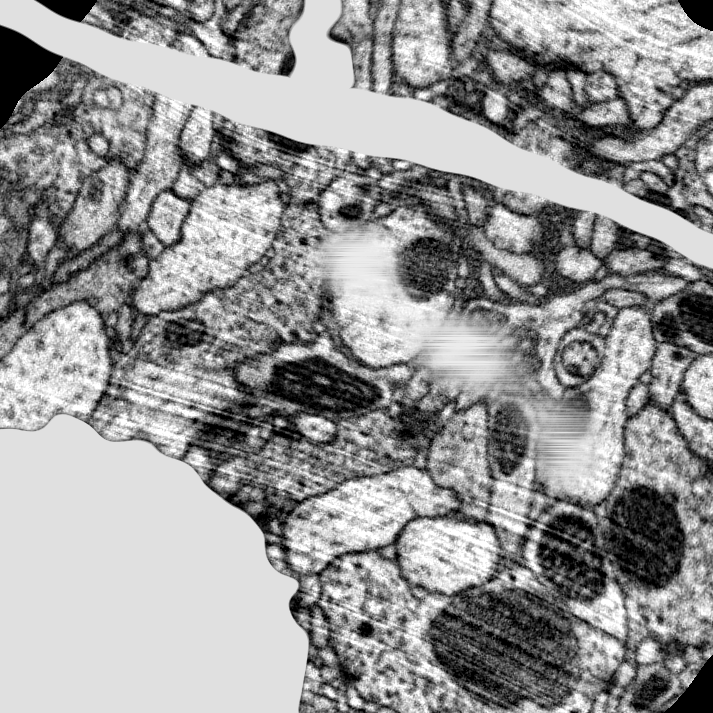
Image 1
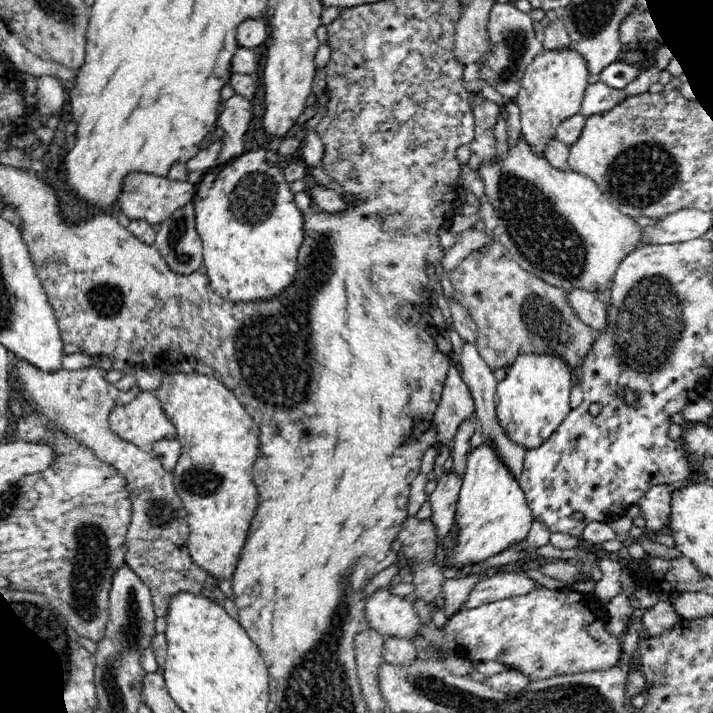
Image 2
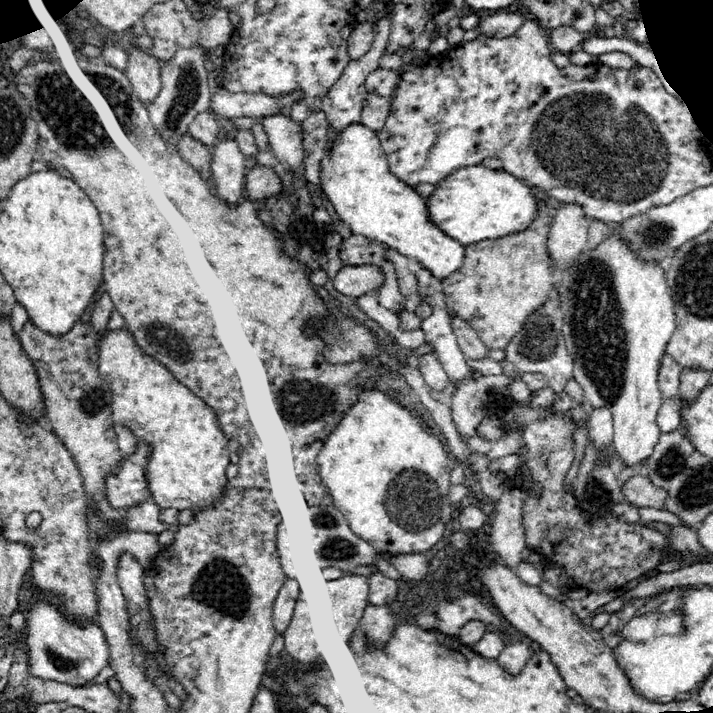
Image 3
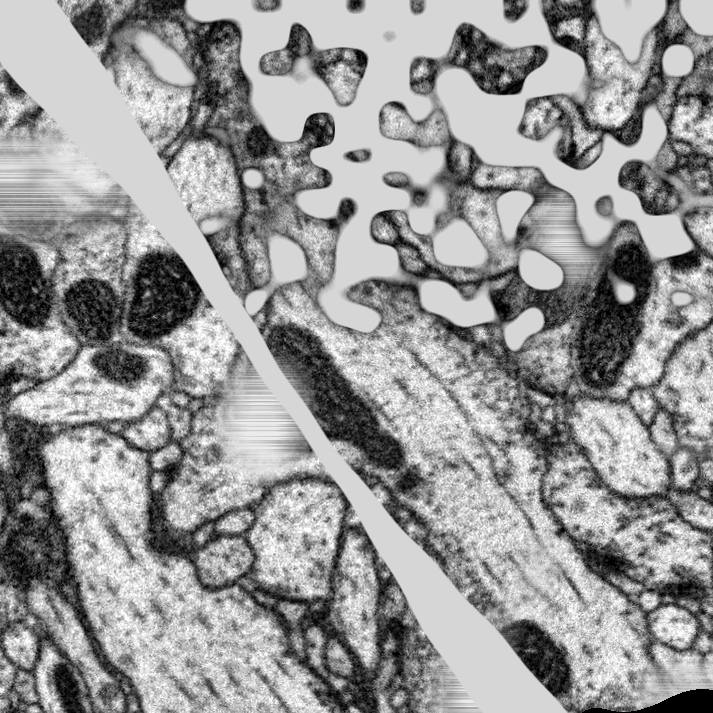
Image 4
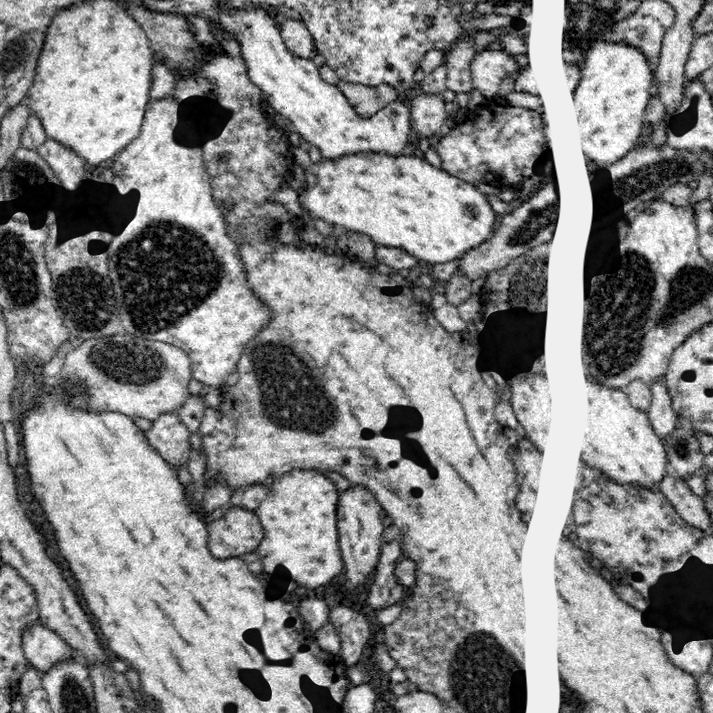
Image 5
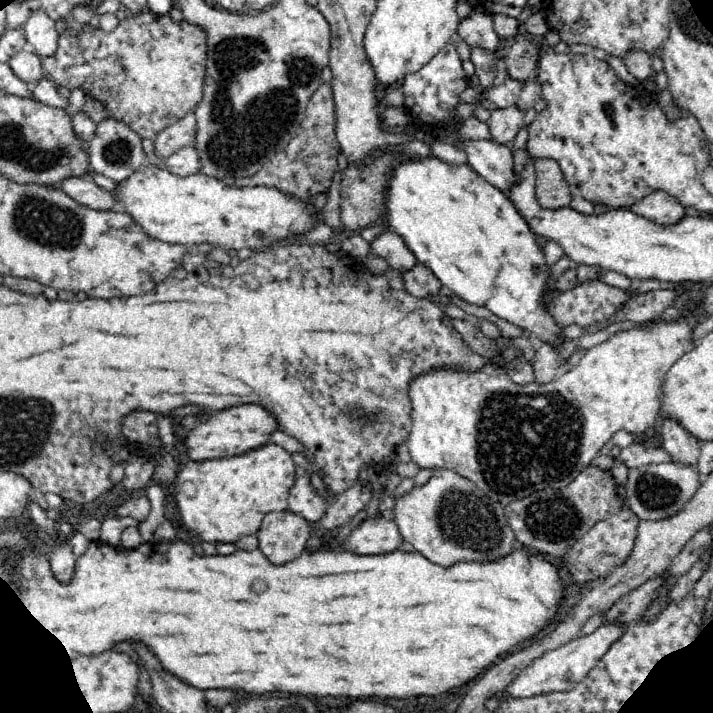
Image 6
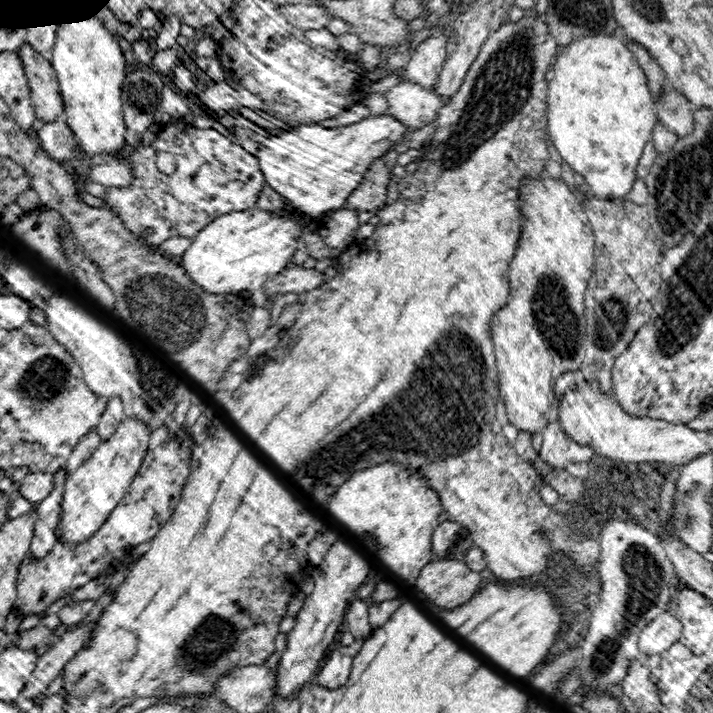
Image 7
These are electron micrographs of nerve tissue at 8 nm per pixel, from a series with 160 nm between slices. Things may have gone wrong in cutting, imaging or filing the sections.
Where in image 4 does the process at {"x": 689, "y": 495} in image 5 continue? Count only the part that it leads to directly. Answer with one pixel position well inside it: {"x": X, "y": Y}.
{"x": 696, "y": 511}

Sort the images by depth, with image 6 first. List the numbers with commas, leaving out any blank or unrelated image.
6, 5, 4, 7, 2, 3, 1

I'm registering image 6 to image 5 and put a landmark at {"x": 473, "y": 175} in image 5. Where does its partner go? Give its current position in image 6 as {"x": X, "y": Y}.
{"x": 426, "y": 142}

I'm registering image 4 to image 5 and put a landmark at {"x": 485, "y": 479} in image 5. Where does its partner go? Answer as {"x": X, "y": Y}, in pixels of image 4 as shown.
{"x": 515, "y": 469}

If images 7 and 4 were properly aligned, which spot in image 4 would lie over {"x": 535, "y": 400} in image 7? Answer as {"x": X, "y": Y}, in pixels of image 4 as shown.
{"x": 175, "y": 379}

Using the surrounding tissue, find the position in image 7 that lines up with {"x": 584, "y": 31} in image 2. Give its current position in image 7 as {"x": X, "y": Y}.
{"x": 4, "y": 574}

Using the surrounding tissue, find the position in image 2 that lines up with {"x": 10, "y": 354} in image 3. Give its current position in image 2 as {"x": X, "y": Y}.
{"x": 128, "y": 591}

